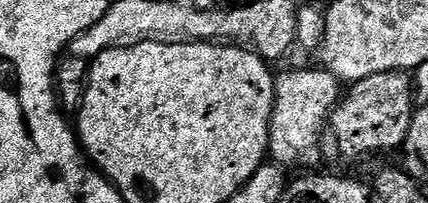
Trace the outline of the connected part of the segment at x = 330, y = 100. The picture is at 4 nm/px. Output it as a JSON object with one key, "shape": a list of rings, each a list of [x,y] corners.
{"shape":[[[301,68],[298,72],[285,72],[282,76],[280,73],[275,80],[268,155],[278,165],[297,164],[300,160],[307,159],[316,150],[317,143],[321,140],[321,132],[323,136],[326,131],[329,115],[337,107],[337,101],[342,95],[342,85],[332,72],[312,72],[309,68]]]}

